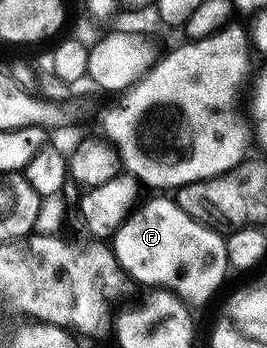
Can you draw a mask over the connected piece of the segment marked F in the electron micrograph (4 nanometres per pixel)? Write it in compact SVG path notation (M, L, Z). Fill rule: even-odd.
M173 198L150 199L144 203L119 224L117 231L114 232L113 258L118 260L125 274L133 282L135 279L136 282L150 287L149 289L171 291L187 305L208 302L221 289L222 282L226 279L226 270L230 271L232 267L226 252L226 239L215 228L207 227L206 224L188 217L188 213L184 213L184 209L180 209L180 205Z

